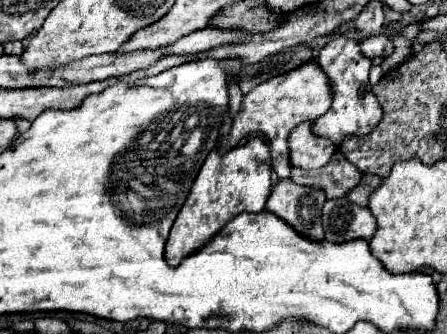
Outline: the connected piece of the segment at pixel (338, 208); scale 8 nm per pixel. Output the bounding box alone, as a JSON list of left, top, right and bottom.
[323,197,377,243]

